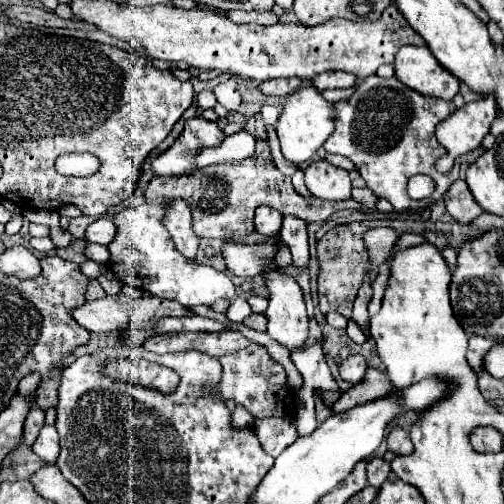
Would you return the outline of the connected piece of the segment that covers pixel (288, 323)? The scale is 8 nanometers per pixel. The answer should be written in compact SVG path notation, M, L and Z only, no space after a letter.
M270 261L264 271L264 285L268 289L268 309L266 309L266 317L268 317L268 335L272 339L276 339L280 345L292 349L300 349L304 345L304 341L308 339L308 315L306 315L306 307L304 307L304 295L300 285L294 281L294 277L286 275L274 261Z

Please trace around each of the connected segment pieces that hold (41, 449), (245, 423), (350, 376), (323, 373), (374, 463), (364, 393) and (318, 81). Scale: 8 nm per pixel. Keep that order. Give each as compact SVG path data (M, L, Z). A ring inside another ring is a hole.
M44 425L40 429L40 435L36 439L36 443L32 445L32 451L46 463L56 463L58 459L58 451L60 451L60 445L58 445L58 431L54 425Z
M236 405L232 411L232 423L234 427L252 427L254 417L246 409L242 409L242 405Z
M350 355L340 363L340 377L350 383L360 383L368 365L362 355Z
M322 339L304 351L292 351L292 361L294 361L296 369L302 373L306 387L336 391L338 385L328 369L328 363L324 359L320 345L322 345Z
M374 457L368 461L368 483L380 487L386 481L388 473L390 473L390 463L384 461L382 457Z
M368 369L366 373L366 381L352 387L350 391L342 393L338 397L338 401L334 401L332 405L332 413L342 413L352 409L354 405L362 405L366 401L372 401L380 395L384 395L386 391L390 391L390 385L384 377L384 371L376 371L376 369Z
M340 71L340 73L320 73L320 77L312 79L316 89L348 89L356 85L356 77L352 73Z

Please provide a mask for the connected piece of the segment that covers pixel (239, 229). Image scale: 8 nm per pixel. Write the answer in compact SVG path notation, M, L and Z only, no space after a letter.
M256 141L256 157L244 161L232 161L222 165L210 165L198 169L190 177L150 179L144 195L147 204L161 204L163 201L182 199L192 209L192 229L198 237L216 237L216 239L244 239L254 233L254 211L260 205L278 209L282 215L294 215L304 221L326 221L338 209L356 209L360 207L352 199L346 203L332 203L324 199L304 199L298 193L294 195L294 187L290 177L284 177L272 163L270 147L266 141Z

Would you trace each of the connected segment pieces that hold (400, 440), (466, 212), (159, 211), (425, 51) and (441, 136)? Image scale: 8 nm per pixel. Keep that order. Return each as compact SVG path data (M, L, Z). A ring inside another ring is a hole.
M402 427L390 429L386 441L388 441L388 449L394 451L396 455L404 455L404 453L410 453L412 451L412 441L410 441L408 433Z
M462 179L452 183L448 193L444 195L444 203L446 203L446 211L452 215L452 219L462 225L468 225L478 215L482 215L482 209L476 205L466 181L462 181Z
M168 203L164 205L140 205L140 207L128 207L114 215L114 225L118 229L114 241L108 245L110 249L110 269L112 273L126 285L132 285L140 291L148 291L156 297L174 299L182 303L184 307L196 307L196 305L212 305L218 299L230 299L232 305L226 311L226 317L234 323L242 323L246 317L252 315L252 309L248 301L244 301L236 289L234 283L226 273L216 271L214 267L196 265L190 259L182 257L166 227L162 225L162 217L166 213Z
M402 47L394 61L396 77L426 97L452 101L460 91L460 81L448 69L444 69L428 47Z
M492 97L466 103L436 127L438 143L452 155L466 155L480 147L496 117L496 101Z

